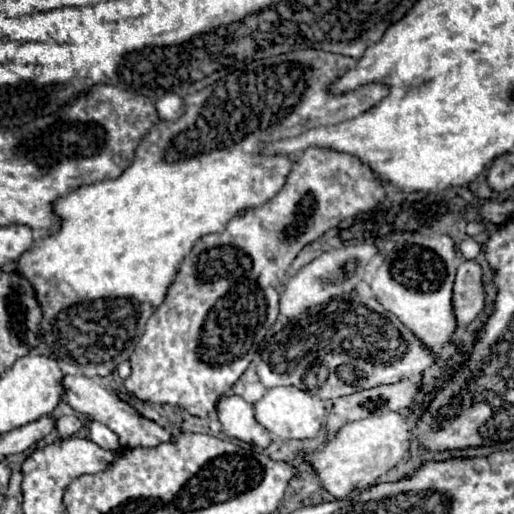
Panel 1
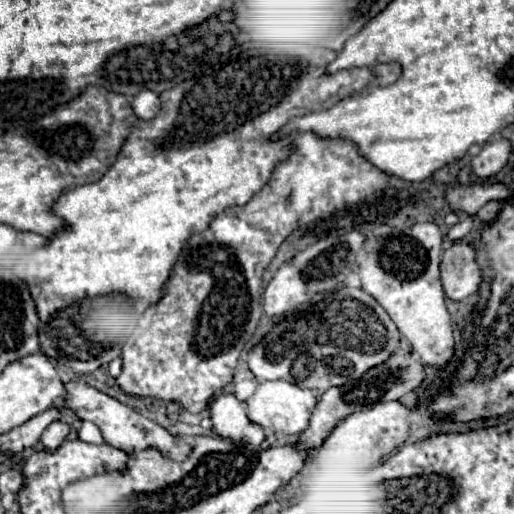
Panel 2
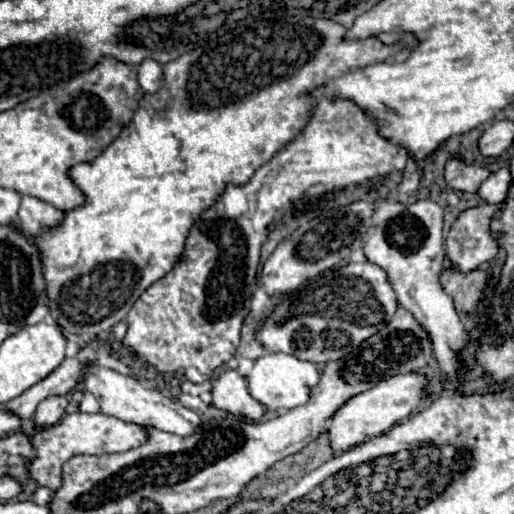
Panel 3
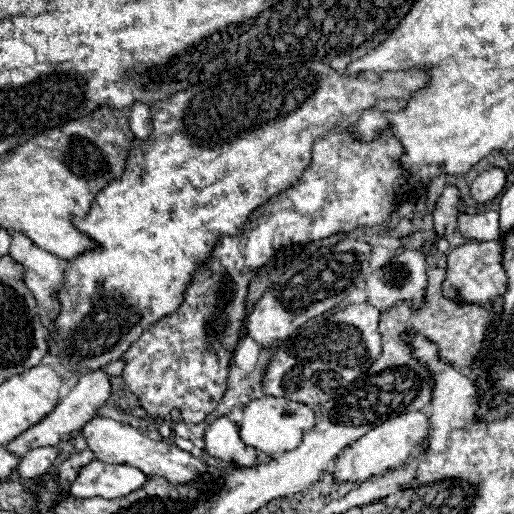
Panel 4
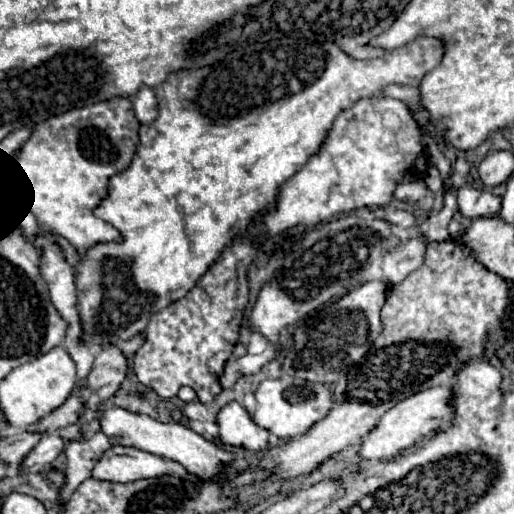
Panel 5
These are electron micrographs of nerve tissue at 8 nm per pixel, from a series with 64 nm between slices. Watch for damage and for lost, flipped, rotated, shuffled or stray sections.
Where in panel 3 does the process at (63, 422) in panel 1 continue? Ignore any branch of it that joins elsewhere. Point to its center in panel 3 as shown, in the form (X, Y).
(54, 408)

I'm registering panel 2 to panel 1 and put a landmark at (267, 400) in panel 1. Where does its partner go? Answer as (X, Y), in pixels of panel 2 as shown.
(256, 394)

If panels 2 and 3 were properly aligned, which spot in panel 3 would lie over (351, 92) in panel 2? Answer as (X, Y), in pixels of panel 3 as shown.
(356, 67)

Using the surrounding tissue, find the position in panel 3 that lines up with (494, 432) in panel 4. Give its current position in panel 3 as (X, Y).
(503, 389)

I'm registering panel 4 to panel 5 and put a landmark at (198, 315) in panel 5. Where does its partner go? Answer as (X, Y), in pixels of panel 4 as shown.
(190, 331)

